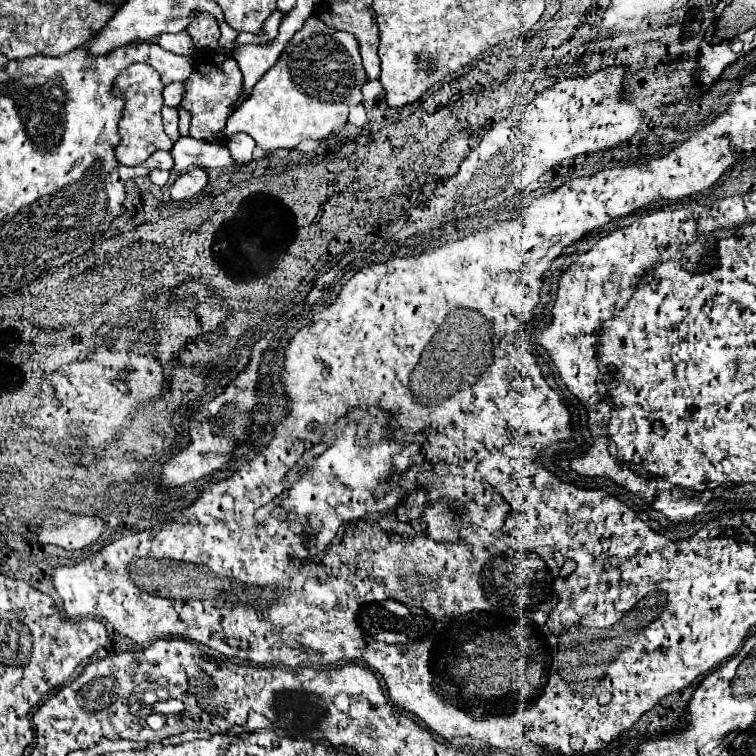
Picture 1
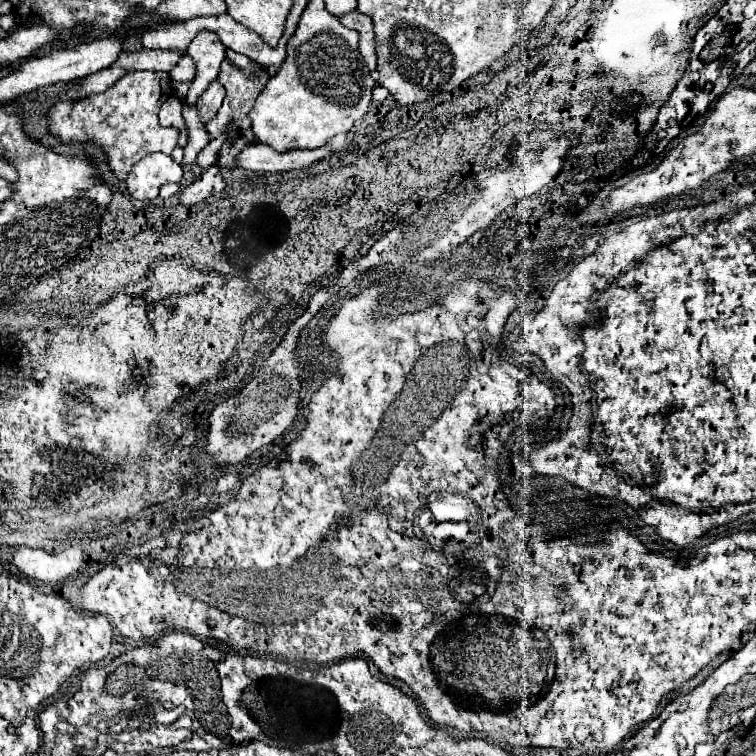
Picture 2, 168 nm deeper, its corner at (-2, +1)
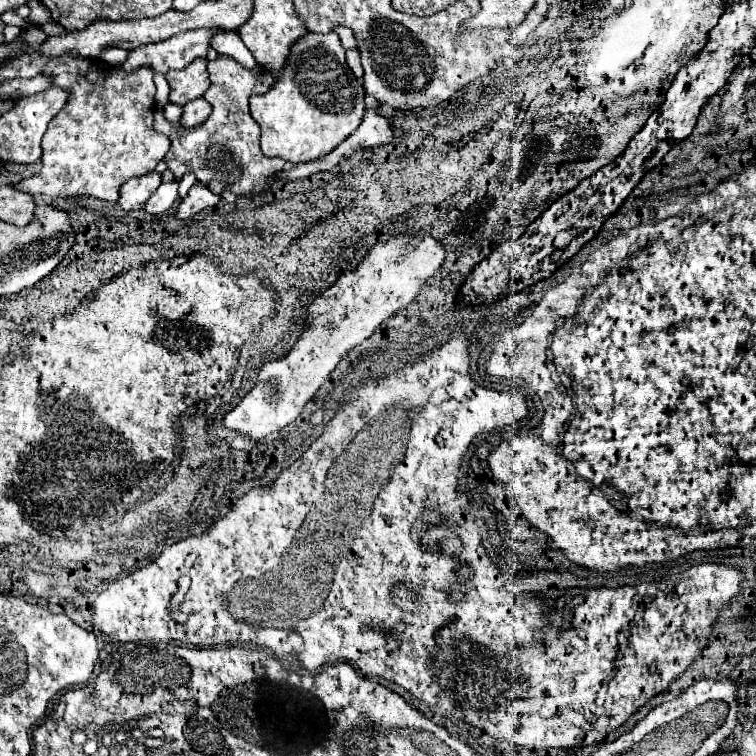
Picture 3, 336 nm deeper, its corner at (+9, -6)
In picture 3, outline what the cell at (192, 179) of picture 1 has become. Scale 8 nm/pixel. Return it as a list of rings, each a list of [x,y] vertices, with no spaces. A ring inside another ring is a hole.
[[[194,183],[192,189],[188,191],[188,195],[180,201],[178,211],[176,211],[176,217],[188,219],[188,217],[196,215],[198,211],[216,205],[218,201],[220,201],[220,195],[216,195],[214,191],[210,191],[208,185],[204,185],[204,183]]]

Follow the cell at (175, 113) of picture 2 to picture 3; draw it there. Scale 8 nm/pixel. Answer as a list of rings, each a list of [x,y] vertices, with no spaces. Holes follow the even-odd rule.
[[[218,57],[216,61],[208,61],[208,71],[212,85],[204,93],[204,97],[208,103],[214,105],[214,111],[204,121],[204,125],[184,129],[176,127],[176,123],[166,121],[162,109],[154,113],[154,129],[158,133],[168,135],[172,143],[164,161],[168,169],[176,175],[176,179],[182,179],[184,173],[192,171],[200,183],[208,185],[218,195],[222,191],[232,191],[236,195],[260,193],[268,187],[268,179],[284,169],[284,159],[266,157],[262,153],[260,127],[250,117],[248,99],[252,91],[254,95],[266,93],[274,83],[274,75],[264,67],[244,69],[240,63],[228,57]]]

